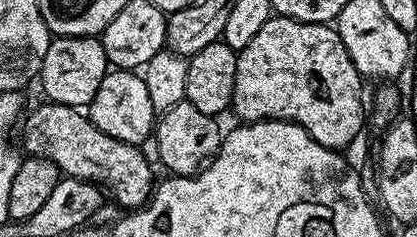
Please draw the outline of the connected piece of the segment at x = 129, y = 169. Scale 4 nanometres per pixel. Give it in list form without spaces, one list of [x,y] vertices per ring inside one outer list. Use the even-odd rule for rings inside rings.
[[[45,103],[39,109],[31,108],[25,114],[21,122],[22,145],[25,151],[32,157],[47,157],[56,167],[67,177],[79,177],[81,181],[93,181],[99,187],[105,187],[123,205],[123,210],[133,211],[142,208],[152,196],[152,190],[156,184],[154,169],[150,166],[150,161],[141,152],[137,145],[129,145],[120,139],[112,139],[112,135],[104,135],[90,122],[89,116],[81,108],[73,105],[55,105]]]

